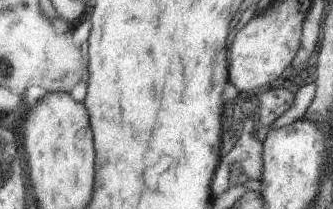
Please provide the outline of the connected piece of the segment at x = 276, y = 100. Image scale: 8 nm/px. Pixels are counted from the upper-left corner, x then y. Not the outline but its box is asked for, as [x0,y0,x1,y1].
[256,88,295,125]

